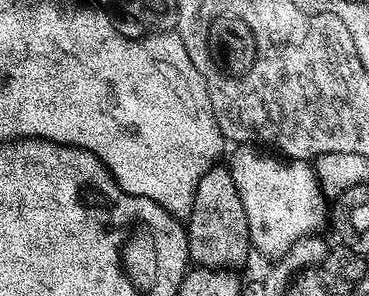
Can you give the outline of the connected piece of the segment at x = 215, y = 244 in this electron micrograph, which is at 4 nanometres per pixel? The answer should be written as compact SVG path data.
M213 167L208 170L196 188L192 213L186 218L186 232L188 235L188 255L197 266L210 269L228 269L236 267L244 257L244 252L249 252L248 224L246 223L246 211L242 207L242 199L234 187L231 172L227 168Z

